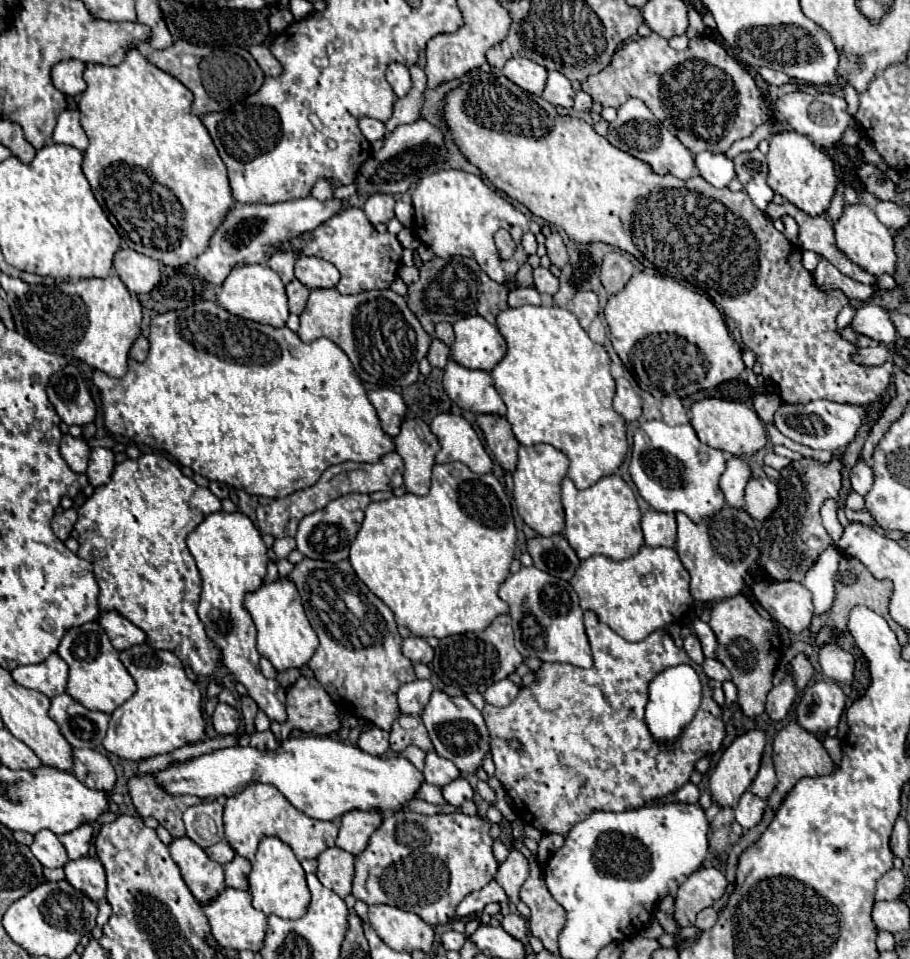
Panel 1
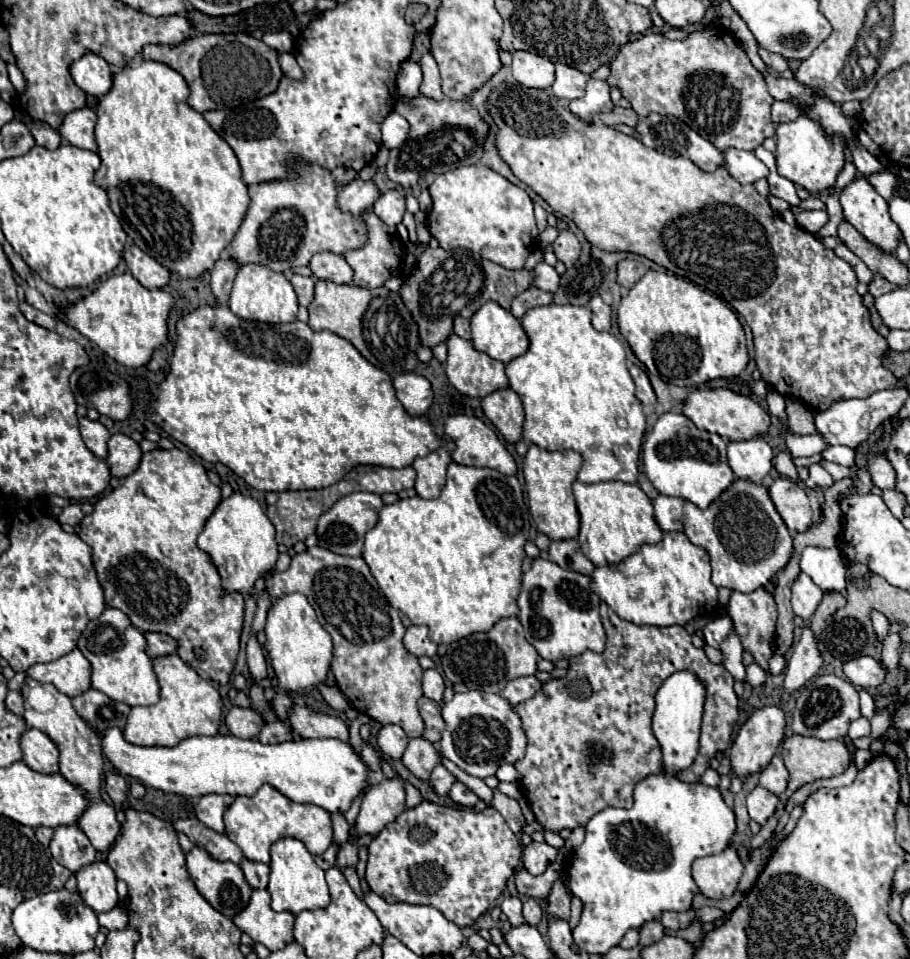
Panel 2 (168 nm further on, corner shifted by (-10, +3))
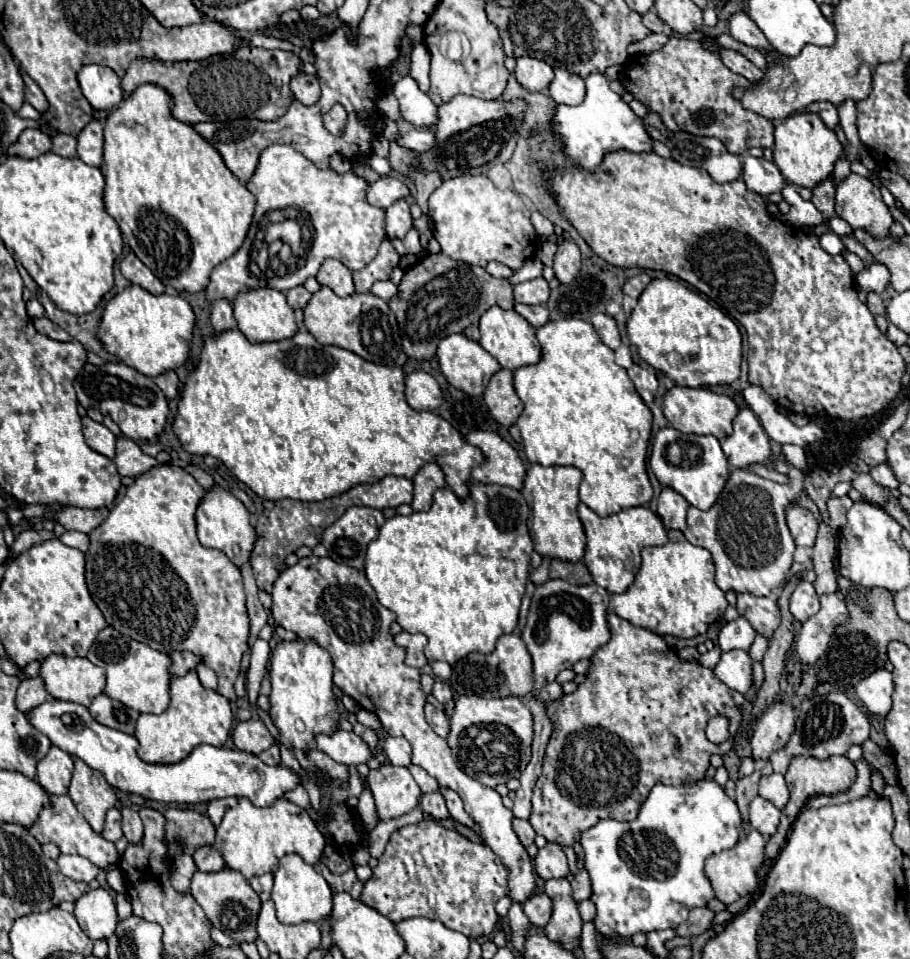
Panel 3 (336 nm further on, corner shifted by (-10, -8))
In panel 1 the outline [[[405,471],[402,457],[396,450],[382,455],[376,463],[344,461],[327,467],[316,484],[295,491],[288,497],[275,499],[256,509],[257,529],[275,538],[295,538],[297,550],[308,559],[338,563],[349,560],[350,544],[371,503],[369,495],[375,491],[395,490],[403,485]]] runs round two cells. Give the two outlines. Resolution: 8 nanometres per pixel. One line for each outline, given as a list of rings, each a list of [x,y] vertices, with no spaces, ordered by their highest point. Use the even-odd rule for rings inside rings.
[[[396,450],[382,455],[376,463],[357,463],[344,461],[336,465],[327,467],[316,484],[307,489],[295,491],[288,497],[275,499],[268,505],[259,505],[256,509],[257,529],[261,534],[269,534],[275,538],[291,536],[295,538],[297,527],[306,515],[314,513],[326,507],[333,499],[339,499],[347,493],[365,493],[368,496],[375,491],[395,490],[403,485],[403,473],[405,471],[402,457]]]
[[[347,493],[339,499],[333,499],[326,507],[306,515],[297,527],[295,541],[297,550],[308,559],[338,563],[349,560],[350,544],[365,517],[365,509],[371,498],[365,493]]]

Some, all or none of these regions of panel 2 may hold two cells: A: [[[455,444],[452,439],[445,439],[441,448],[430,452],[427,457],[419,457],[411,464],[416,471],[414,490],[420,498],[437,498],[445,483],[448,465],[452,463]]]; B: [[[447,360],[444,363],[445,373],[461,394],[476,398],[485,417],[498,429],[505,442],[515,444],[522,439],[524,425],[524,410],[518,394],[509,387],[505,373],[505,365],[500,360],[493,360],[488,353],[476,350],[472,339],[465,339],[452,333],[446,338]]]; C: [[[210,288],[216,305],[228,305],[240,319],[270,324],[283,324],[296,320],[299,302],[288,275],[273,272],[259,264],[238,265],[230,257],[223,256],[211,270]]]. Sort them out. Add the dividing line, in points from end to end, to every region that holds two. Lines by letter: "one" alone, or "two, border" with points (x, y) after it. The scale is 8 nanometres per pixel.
A: one
B: two, border (508, 386), (494, 389), (478, 400)
C: two, border (239, 265), (232, 282), (228, 304)

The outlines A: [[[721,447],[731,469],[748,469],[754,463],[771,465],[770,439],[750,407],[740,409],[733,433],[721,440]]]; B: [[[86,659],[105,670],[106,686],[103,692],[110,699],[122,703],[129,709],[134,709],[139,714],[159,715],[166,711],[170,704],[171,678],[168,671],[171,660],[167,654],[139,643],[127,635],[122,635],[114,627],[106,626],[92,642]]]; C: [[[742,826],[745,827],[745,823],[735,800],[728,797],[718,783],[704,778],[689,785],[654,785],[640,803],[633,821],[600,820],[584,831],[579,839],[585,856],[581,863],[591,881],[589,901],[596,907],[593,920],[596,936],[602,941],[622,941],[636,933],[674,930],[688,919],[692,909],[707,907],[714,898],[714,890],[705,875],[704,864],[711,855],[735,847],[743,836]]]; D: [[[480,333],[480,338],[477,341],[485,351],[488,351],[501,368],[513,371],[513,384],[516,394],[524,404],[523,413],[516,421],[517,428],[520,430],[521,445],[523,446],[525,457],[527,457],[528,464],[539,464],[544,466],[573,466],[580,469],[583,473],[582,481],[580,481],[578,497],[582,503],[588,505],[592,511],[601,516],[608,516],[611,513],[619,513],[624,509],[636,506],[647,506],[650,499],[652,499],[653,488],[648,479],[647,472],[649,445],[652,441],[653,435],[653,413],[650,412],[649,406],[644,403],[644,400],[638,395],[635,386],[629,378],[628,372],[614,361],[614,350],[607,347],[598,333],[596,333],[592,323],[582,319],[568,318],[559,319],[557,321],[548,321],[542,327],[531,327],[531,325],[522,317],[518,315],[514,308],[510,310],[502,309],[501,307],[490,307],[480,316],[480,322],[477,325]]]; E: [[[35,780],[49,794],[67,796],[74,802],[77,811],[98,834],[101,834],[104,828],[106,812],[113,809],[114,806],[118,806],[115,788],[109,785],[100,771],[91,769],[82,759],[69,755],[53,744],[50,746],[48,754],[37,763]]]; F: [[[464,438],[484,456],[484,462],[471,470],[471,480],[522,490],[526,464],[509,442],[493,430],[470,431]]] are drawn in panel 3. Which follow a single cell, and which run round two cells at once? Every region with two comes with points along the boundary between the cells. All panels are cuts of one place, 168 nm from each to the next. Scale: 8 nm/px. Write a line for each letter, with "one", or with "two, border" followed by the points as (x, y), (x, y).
A: one
B: one
C: one
D: two, border (535, 329), (535, 337), (540, 347), (539, 359), (534, 364), (519, 366), (513, 372)
E: two, border (72, 756), (73, 769), (67, 787), (67, 795)
F: one

